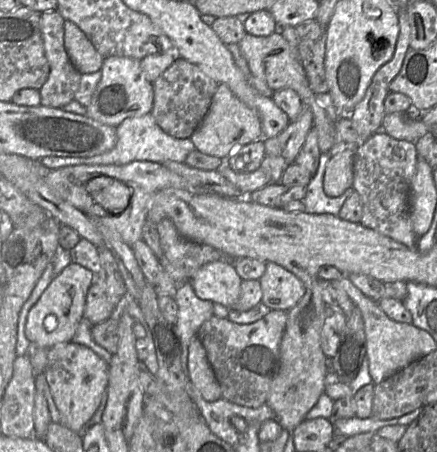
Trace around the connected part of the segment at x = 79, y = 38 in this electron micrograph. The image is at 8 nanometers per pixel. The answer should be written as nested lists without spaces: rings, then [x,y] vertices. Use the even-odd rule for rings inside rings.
[[[69,20],[64,22],[64,46],[72,64],[80,74],[101,70],[104,61],[103,56],[84,32]]]

